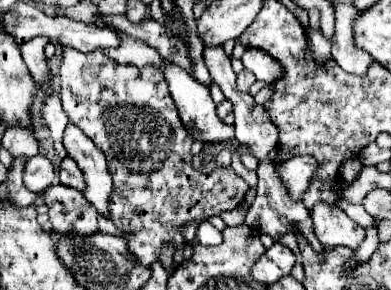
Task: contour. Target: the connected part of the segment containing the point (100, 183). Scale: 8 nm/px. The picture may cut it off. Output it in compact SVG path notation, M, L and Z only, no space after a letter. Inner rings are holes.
M68 123L62 139L68 155L78 163L86 177L86 199L96 207L98 213L108 217L108 199L112 193L112 179L106 167L104 153L86 137L74 123Z

